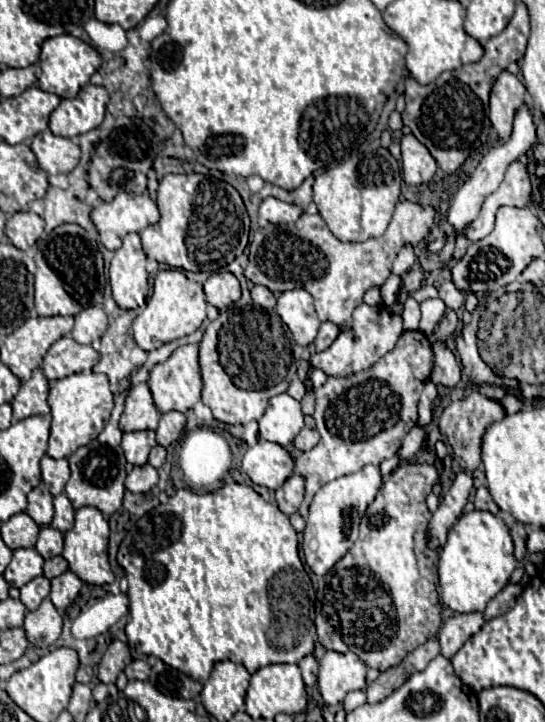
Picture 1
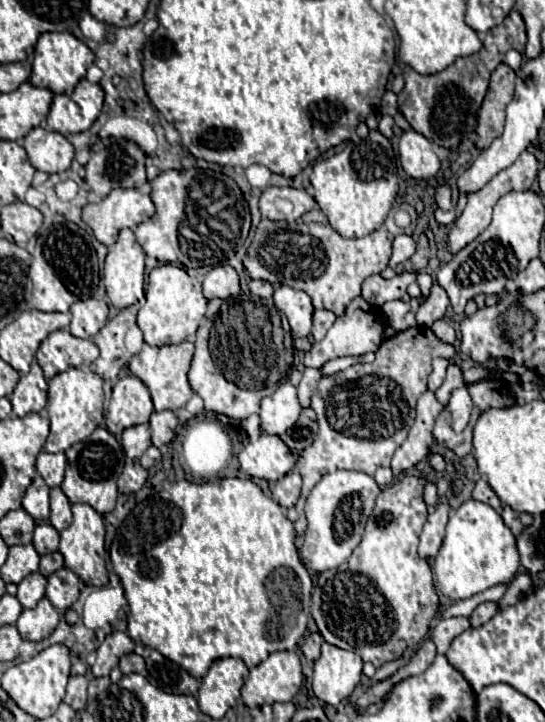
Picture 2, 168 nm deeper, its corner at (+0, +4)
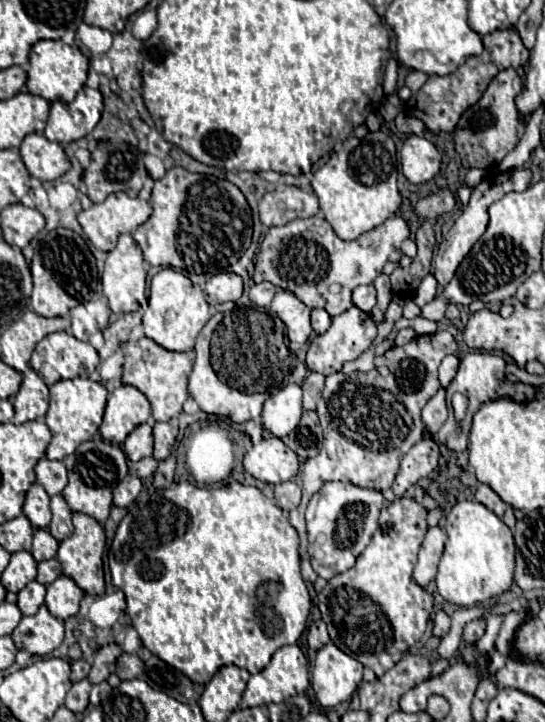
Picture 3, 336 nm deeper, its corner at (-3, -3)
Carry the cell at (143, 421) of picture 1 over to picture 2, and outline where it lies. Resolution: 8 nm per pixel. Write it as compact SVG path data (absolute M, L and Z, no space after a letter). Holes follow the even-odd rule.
M137 376L121 378L107 404L107 430L119 438L125 428L149 422L151 414L153 402L147 386Z

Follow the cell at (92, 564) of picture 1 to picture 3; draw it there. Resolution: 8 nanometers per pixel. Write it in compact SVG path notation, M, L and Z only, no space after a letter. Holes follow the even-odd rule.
M74 513L72 517L74 523L74 533L60 541L58 547L58 561L62 565L62 573L70 579L74 579L74 583L88 595L102 595L104 593L104 575L102 575L102 553L104 553L104 529L102 525L92 519L90 515L84 513Z

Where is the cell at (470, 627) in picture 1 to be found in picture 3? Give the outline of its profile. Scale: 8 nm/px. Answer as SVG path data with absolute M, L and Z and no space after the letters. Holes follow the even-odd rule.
M438 611L434 617L434 635L436 637L444 637L450 629L450 617L444 611Z

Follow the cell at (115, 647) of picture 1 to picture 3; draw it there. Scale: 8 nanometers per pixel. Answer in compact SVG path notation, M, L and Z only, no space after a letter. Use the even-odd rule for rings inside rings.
M110 643L110 645L104 645L96 651L94 655L94 663L92 663L92 669L88 673L88 681L90 683L100 683L100 681L106 681L108 675L114 673L116 669L116 659L120 657L122 649L116 645L116 643Z

